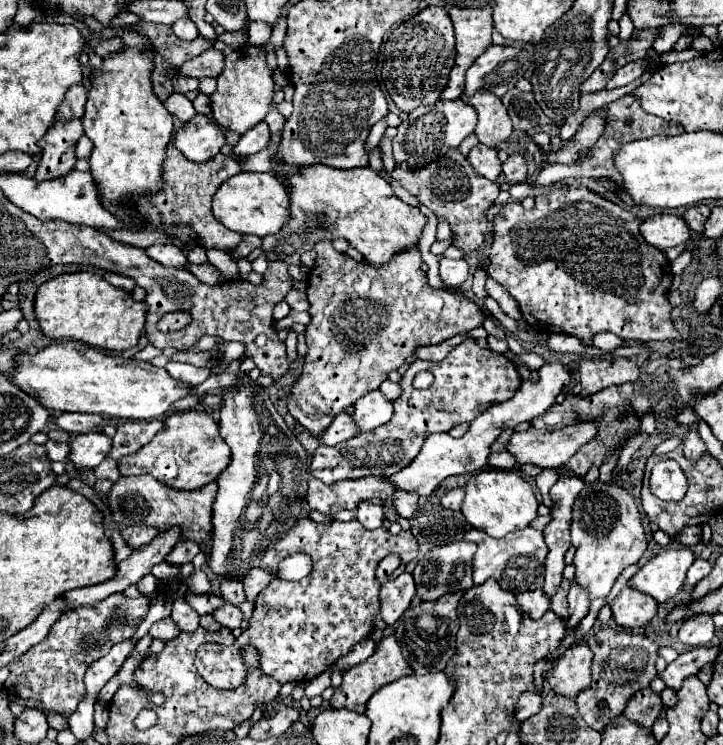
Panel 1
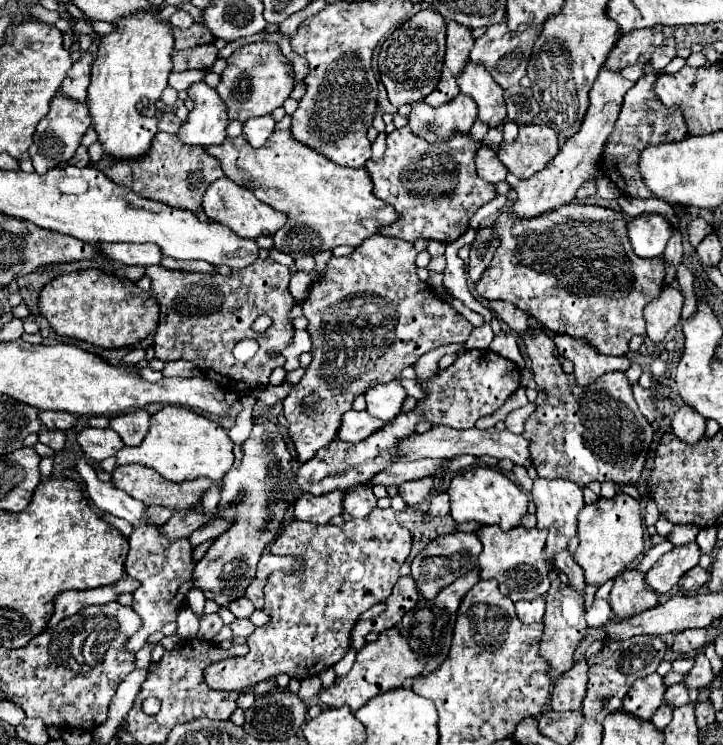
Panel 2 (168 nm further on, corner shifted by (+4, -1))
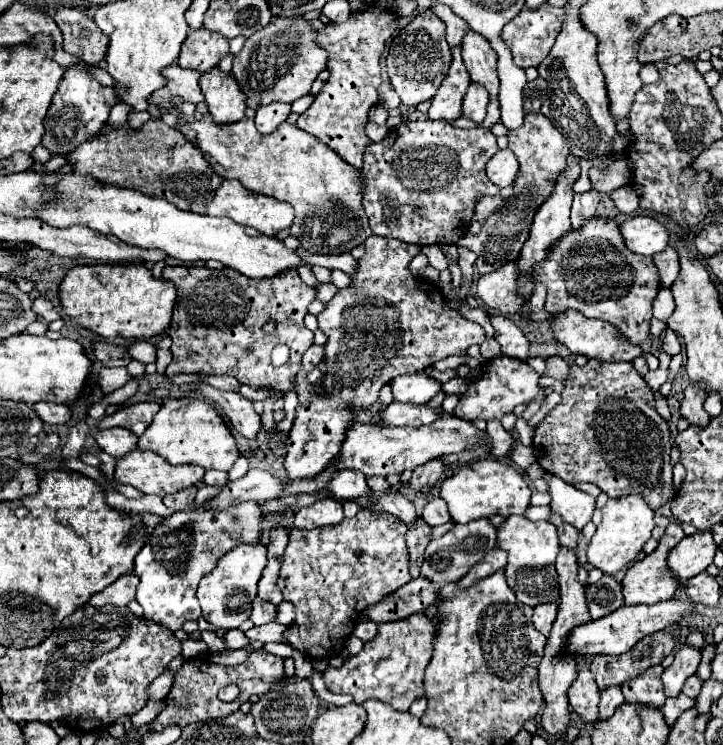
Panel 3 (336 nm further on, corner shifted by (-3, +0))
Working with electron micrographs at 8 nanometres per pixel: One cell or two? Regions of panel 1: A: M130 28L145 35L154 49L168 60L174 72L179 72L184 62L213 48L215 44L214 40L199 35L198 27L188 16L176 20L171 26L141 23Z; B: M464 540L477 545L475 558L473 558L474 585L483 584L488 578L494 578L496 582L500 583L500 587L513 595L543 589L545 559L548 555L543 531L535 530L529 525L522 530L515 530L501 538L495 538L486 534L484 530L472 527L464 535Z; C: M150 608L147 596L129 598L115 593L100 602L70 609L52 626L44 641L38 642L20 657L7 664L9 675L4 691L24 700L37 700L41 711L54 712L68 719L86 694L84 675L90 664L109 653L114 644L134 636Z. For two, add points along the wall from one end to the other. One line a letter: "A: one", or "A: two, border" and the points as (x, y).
A: two, border (171, 26), (171, 29), (181, 39), (188, 40), (199, 35)
B: one
C: one

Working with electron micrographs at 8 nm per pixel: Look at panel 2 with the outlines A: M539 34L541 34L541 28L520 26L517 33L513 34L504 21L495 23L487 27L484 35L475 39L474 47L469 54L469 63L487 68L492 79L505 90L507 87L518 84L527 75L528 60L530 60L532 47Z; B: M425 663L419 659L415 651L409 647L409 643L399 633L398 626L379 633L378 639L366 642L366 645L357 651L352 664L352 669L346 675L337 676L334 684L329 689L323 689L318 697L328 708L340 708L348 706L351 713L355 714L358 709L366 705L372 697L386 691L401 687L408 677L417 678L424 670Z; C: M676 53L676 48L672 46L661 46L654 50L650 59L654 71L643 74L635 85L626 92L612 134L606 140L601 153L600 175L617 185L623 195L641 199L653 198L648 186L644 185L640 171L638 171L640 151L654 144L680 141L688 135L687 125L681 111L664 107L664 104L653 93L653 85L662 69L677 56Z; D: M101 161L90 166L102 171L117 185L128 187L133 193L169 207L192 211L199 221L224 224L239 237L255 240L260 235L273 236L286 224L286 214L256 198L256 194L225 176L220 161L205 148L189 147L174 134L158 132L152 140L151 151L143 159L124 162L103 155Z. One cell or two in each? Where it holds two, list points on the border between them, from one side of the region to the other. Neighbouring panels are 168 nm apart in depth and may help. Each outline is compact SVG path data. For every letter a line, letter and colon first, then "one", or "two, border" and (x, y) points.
A: one
B: one
C: one
D: two, border (224, 176), (217, 178), (205, 190), (201, 199), (201, 207), (211, 220)

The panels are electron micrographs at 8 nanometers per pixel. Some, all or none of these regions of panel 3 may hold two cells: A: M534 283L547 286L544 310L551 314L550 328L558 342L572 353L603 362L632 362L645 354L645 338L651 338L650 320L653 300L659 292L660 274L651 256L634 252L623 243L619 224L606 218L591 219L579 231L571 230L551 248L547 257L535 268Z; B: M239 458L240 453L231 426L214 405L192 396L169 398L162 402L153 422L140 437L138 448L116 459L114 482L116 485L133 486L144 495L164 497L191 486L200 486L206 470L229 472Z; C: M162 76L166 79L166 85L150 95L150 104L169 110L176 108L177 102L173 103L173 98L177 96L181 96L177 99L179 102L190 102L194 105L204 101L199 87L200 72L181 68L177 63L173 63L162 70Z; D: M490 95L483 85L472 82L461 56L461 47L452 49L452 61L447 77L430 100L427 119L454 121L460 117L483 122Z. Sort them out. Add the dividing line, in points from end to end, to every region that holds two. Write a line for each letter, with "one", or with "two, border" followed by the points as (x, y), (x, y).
A: two, border (551, 315), (567, 308), (577, 309), (586, 317), (609, 321), (629, 341), (642, 345)
B: two, border (138, 448), (156, 452), (173, 465), (198, 464), (205, 470)
C: one
D: two, border (472, 82), (466, 89), (462, 99), (461, 109), (463, 116)

